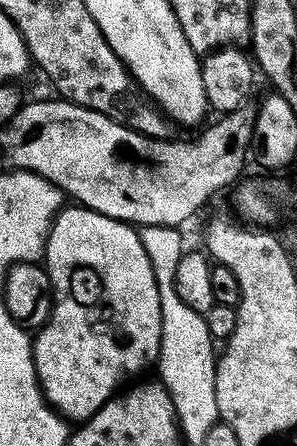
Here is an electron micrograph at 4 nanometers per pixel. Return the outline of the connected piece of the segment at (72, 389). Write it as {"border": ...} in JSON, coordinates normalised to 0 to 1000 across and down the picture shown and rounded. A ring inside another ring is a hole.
{"border":[[[273,462],[212,464],[182,489],[182,502],[168,511],[168,531],[155,538],[155,570],[148,599],[168,619],[168,641],[182,648],[182,686],[168,695],[168,713],[141,729],[135,742],[111,756],[114,827],[128,834],[128,857],[141,865],[141,886],[226,944],[286,946],[374,897],[374,892],[414,868],[434,843],[478,834],[492,823],[515,818],[545,785],[545,706],[539,704],[539,659],[532,635],[512,614],[512,587],[478,549],[475,527],[441,504],[364,489],[333,475],[313,475],[306,466]]]}

